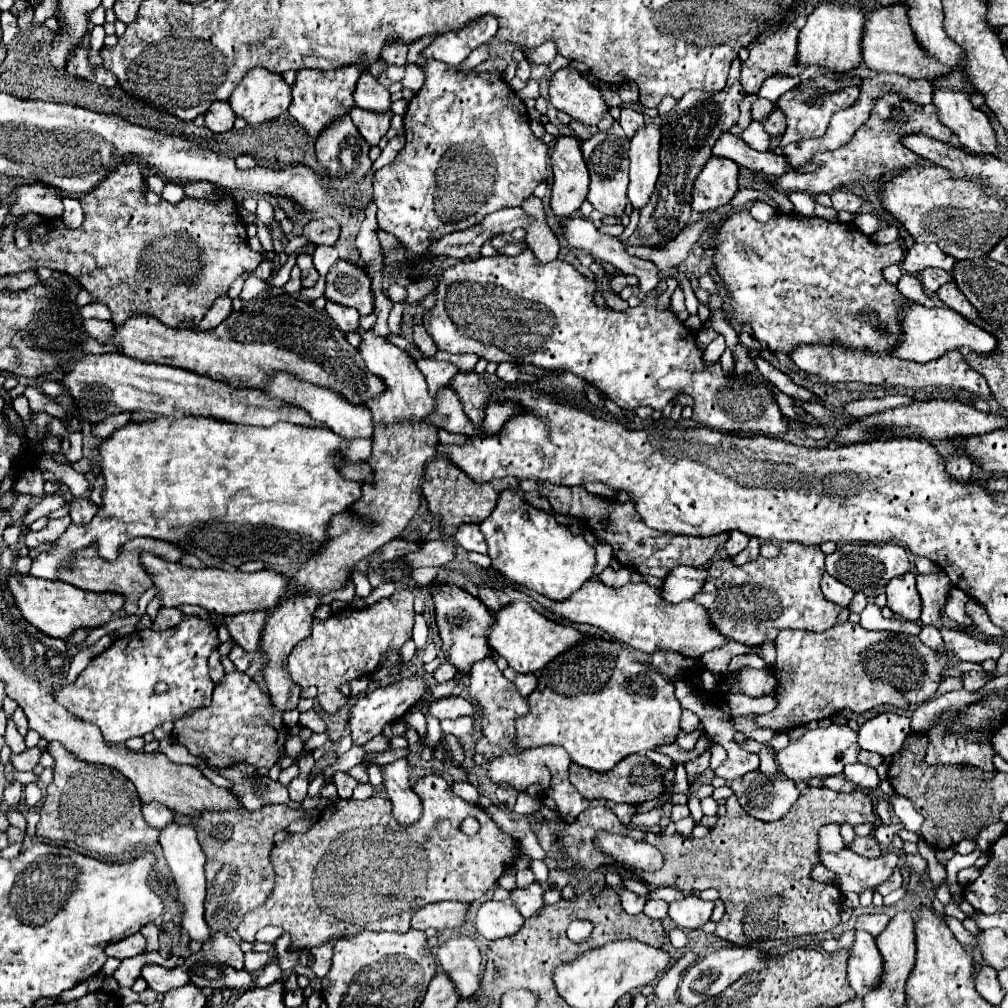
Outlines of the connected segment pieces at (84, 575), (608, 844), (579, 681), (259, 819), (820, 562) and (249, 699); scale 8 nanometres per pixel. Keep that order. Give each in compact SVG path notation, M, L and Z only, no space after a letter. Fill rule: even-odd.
M136 537L134 541L126 543L124 549L120 551L118 559L116 561L106 561L102 559L97 552L95 545L91 545L87 548L80 550L78 555L76 553L76 559L72 563L72 567L64 569L60 573L58 579L62 579L64 583L70 583L78 589L84 589L84 591L106 591L106 589L118 589L114 593L122 593L126 597L126 607L128 613L126 615L136 615L138 613L138 599L140 595L152 585L152 577L146 573L146 569L142 567L140 563L140 553L144 551L150 551L150 553L156 553L168 561L180 561L182 555L184 555L184 549L180 549L178 545L172 545L168 541L160 541L160 539L146 539L146 537ZM84 556L84 557L82 557Z
M598 833L596 843L600 849L608 855L612 855L618 863L624 863L626 867L646 867L646 871L656 871L662 867L662 853L648 845L632 841L624 835L612 835L612 833Z
M586 637L584 643L556 657L538 675L538 687L528 697L530 711L516 719L516 745L518 749L532 749L542 745L564 747L574 763L592 771L610 771L618 761L632 753L644 753L660 745L676 741L680 731L682 707L674 697L674 685L664 681L648 663L640 663L628 647L618 641Z
M264 805L258 811L242 809L204 809L198 817L174 813L178 825L190 825L198 833L200 847L206 855L206 899L204 899L204 919L212 931L234 933L240 925L244 913L260 907L268 891L272 891L272 865L270 849L274 845L274 833L286 829L292 821L300 819L302 811L290 809L286 805Z
M782 543L774 559L760 555L746 565L718 559L708 565L708 579L702 591L694 595L694 601L708 611L708 619L716 631L728 641L738 641L748 647L760 647L772 641L782 629L826 631L836 623L842 608L827 601L821 593L820 579L826 573L824 557L818 545Z
M234 671L214 687L210 707L192 711L186 717L174 721L172 737L192 755L204 757L212 769L228 769L234 763L270 769L280 757L278 753L284 747L288 729L282 721L282 713L272 709L266 693L260 691L260 687L246 673Z

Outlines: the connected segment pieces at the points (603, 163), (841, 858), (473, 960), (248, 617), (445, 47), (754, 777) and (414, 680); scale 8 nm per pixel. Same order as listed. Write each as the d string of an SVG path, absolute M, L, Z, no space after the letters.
M618 125L616 133L606 131L606 133L596 133L590 141L584 141L582 145L582 155L586 161L586 167L590 171L590 191L588 191L588 201L596 211L600 211L606 217L622 217L628 197L626 197L626 187L628 187L628 137L624 129Z
M840 849L838 853L820 851L820 863L838 875L840 891L860 893L862 889L874 891L880 881L886 881L892 875L892 869L898 865L898 851L890 849L876 859L860 857L850 849Z
M466 935L444 941L436 951L442 971L452 981L460 999L472 999L480 989L480 951L474 939Z
M256 611L256 613L238 613L238 615L224 615L224 625L230 633L230 637L248 653L254 655L252 667L246 671L250 677L254 677L262 665L264 665L264 657L260 655L258 647L260 647L260 633L264 627L268 613L264 611Z
M482 17L480 21L474 21L468 29L462 29L460 33L444 33L444 35L436 37L420 55L424 59L444 61L444 63L456 67L476 47L488 43L494 35L496 35L496 19Z
M752 771L734 781L728 781L728 787L734 791L746 813L760 821L780 819L800 795L796 785L784 775L770 779L760 771Z
M410 677L410 679L400 681L400 683L376 687L366 697L356 699L356 703L350 707L350 715L348 715L348 725L350 725L350 735L352 735L354 745L368 743L372 737L382 733L386 723L394 723L394 721L402 719L408 713L408 709L412 709L422 699L424 691L426 691L424 679L422 677Z

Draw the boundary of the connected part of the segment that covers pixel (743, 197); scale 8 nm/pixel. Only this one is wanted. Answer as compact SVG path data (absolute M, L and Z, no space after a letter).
M741 188L734 198L729 202L733 206L733 208L743 207L750 201L756 201L758 199L761 199L762 201L768 203L772 207L776 207L776 203L773 199L768 197L768 195L752 190L747 188Z

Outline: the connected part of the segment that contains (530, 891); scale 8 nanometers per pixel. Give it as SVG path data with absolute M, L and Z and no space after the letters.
M532 883L532 885L524 887L524 889L514 889L514 891L510 893L510 897L512 897L514 903L516 903L516 907L520 909L520 913L522 913L526 919L538 915L538 911L544 907L542 895L544 895L544 889L542 889L540 883Z

